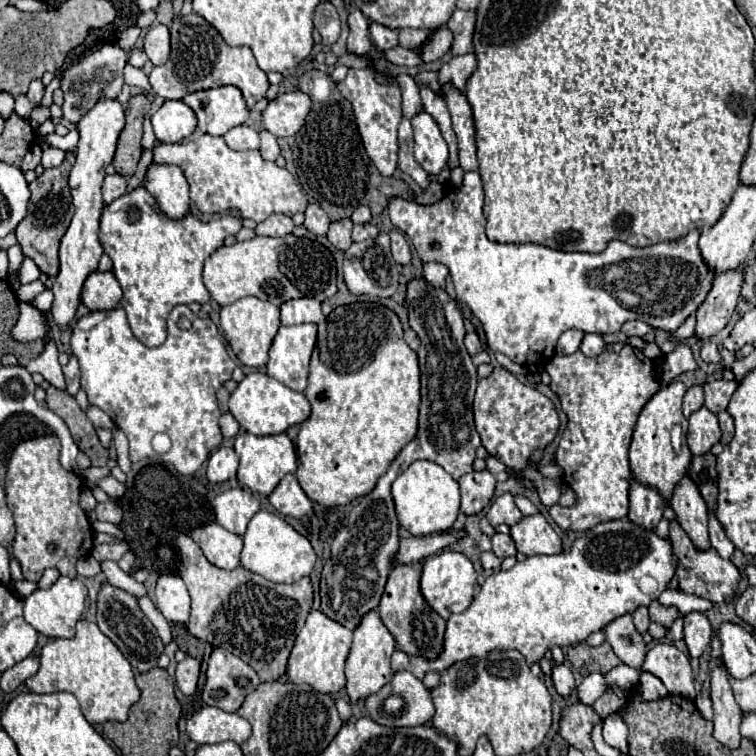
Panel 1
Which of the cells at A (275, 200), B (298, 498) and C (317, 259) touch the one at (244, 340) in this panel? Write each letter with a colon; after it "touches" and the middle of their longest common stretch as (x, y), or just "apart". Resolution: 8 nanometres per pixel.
A: apart
B: apart
C: touches (252, 296)

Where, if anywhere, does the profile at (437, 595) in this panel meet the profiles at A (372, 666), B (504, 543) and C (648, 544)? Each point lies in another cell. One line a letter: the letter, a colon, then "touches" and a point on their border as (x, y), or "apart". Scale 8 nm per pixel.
A: apart
B: apart
C: touches (465, 608)

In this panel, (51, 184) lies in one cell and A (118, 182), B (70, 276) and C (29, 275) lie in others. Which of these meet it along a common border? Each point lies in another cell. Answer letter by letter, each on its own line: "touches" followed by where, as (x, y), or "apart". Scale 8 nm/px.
A: apart
B: touches (70, 219)
C: touches (34, 263)

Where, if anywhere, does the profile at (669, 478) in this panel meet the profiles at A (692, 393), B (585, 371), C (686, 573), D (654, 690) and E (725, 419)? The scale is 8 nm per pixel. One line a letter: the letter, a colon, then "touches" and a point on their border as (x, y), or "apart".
A: touches (681, 404)
B: touches (634, 429)
C: apart
D: apart
E: apart

